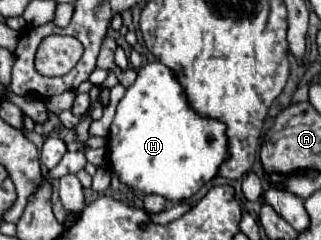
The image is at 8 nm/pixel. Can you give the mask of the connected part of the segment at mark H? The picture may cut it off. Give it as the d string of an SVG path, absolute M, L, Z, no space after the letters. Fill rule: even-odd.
M153 61L139 69L135 83L119 101L107 151L111 169L129 187L185 201L217 177L221 163L229 159L229 139L225 123L199 115L189 105L187 93L171 69L161 61ZM207 137L213 137L215 143L203 143Z

